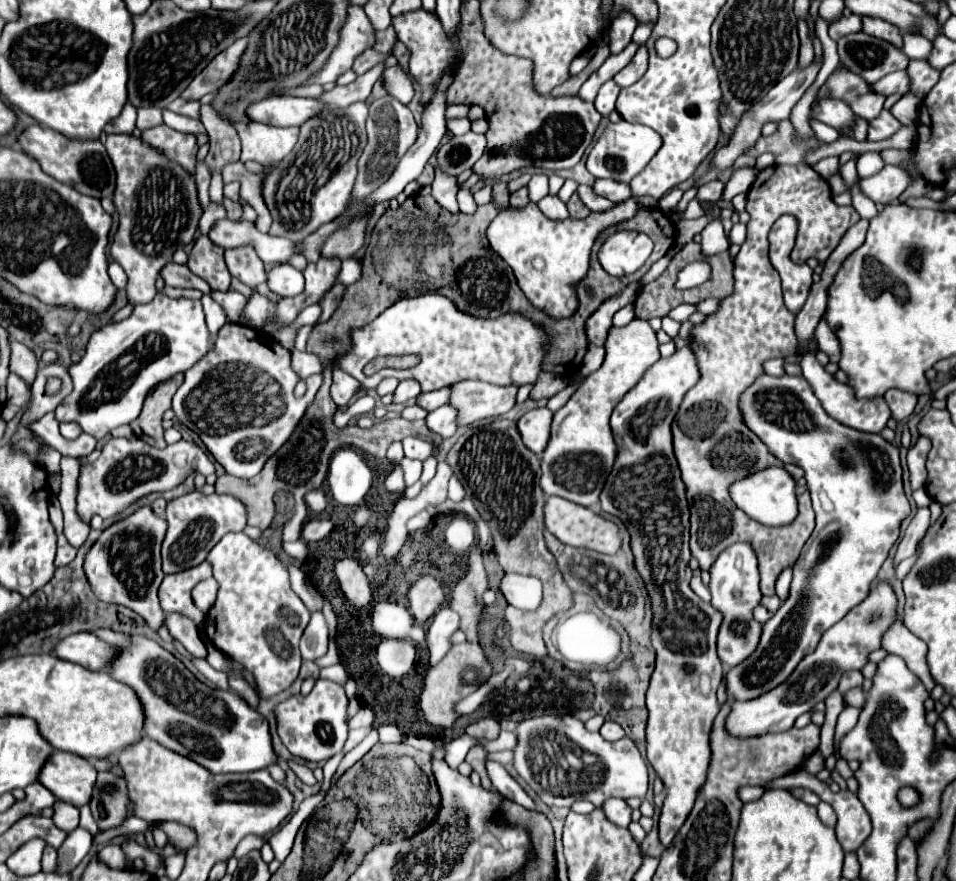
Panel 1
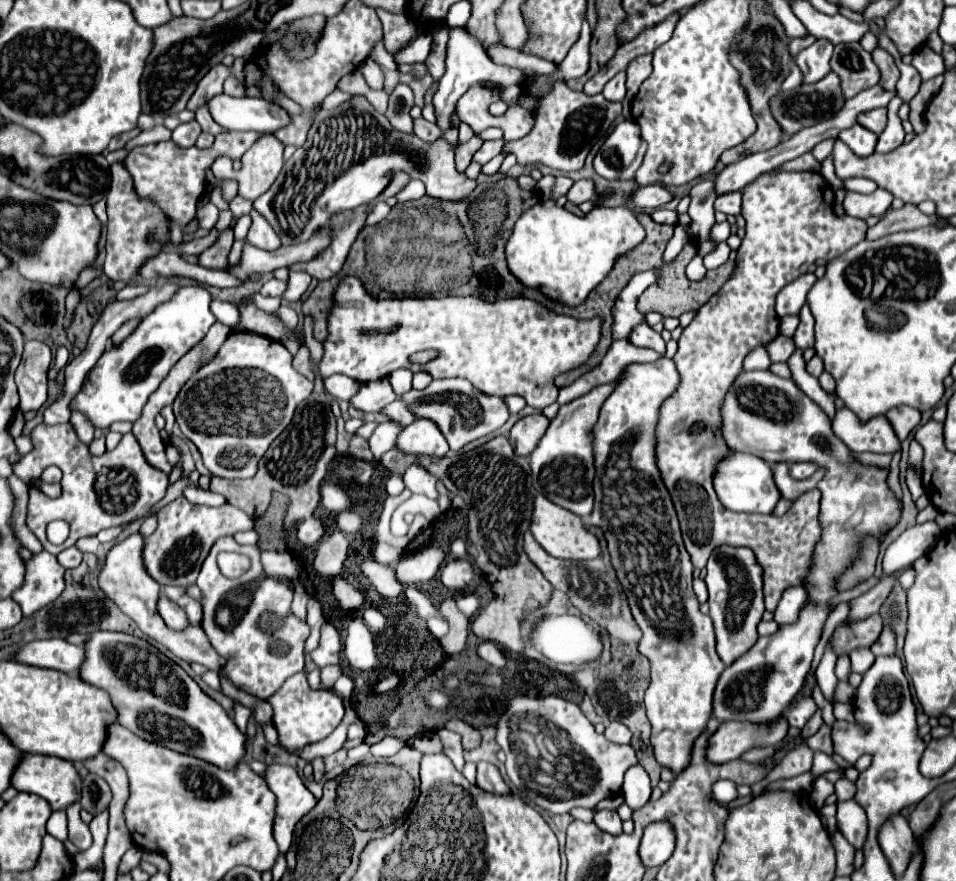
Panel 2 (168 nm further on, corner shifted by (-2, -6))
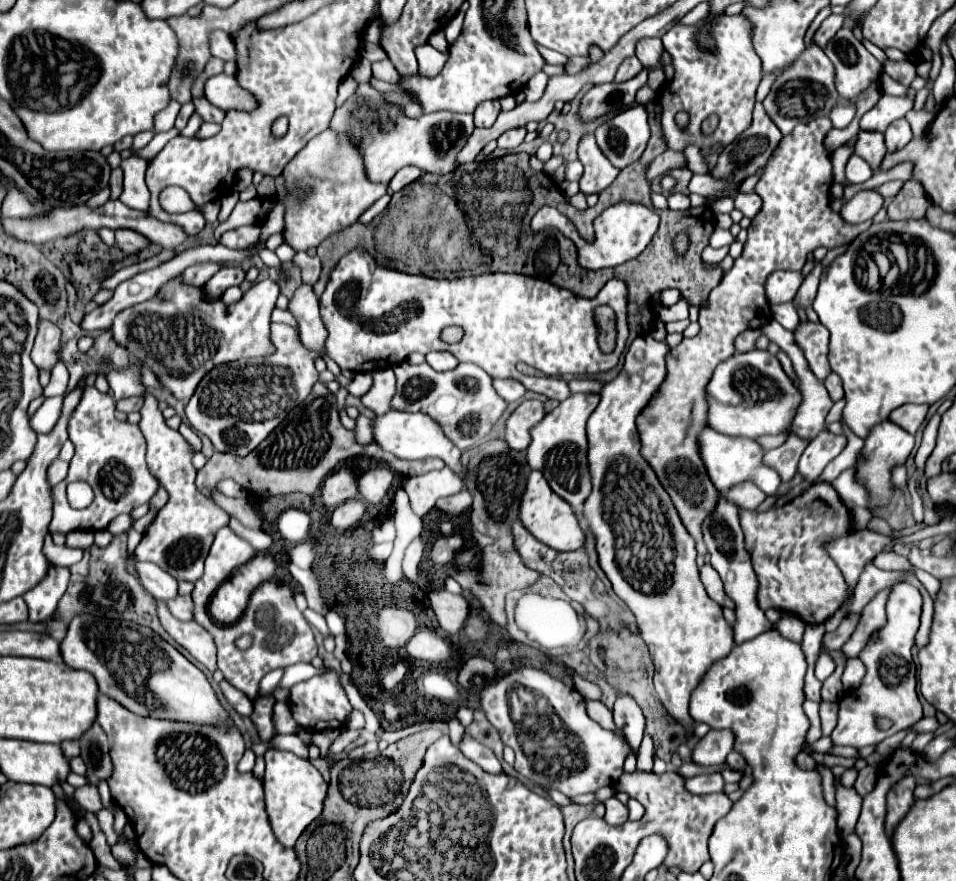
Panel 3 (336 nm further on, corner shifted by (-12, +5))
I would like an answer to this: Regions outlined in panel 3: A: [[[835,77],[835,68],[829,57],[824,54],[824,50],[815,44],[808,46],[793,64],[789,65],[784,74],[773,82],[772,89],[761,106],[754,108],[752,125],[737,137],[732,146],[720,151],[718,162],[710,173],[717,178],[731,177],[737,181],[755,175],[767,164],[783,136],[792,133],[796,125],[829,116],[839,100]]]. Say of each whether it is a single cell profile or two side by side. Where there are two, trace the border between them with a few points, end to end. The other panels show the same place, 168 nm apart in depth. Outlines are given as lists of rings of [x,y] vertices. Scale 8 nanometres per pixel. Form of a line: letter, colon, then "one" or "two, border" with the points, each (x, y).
A: two, border (760, 106), (771, 120), (783, 135)

